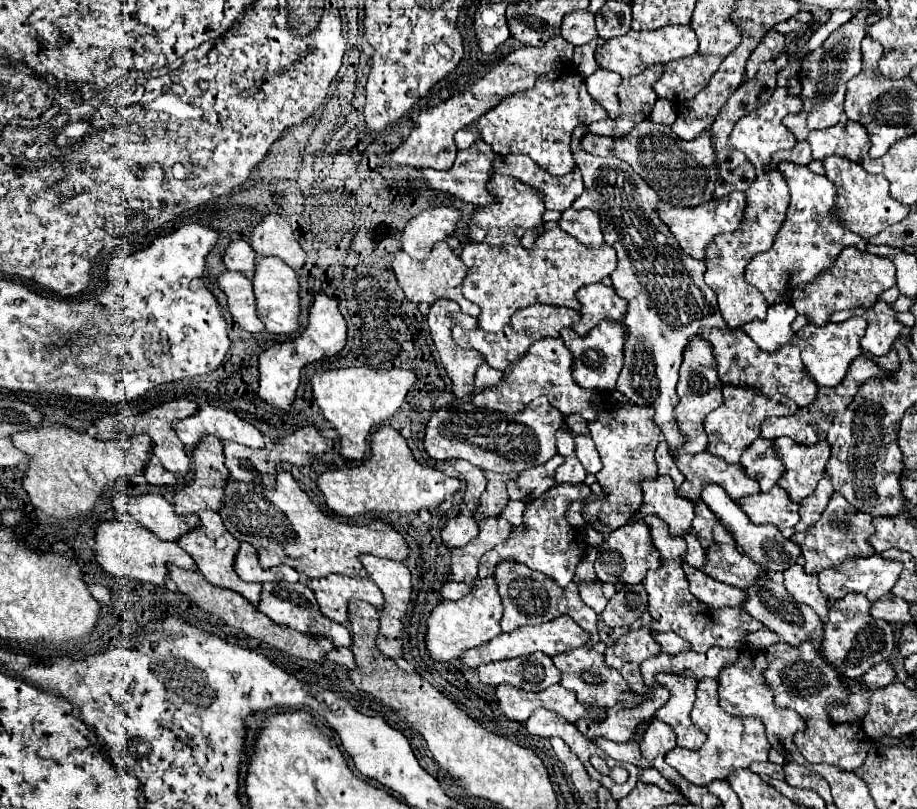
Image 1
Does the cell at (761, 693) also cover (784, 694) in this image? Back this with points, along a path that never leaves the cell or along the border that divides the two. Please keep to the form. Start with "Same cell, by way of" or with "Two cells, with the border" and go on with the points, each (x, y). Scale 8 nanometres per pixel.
Two cells, with the border (766, 654), (768, 667), (764, 672), (764, 676), (774, 693), (774, 702), (779, 707), (795, 710), (801, 715), (805, 720), (804, 729)

